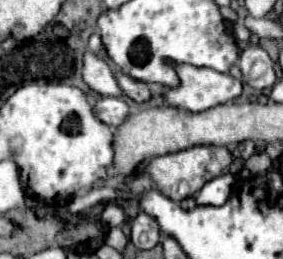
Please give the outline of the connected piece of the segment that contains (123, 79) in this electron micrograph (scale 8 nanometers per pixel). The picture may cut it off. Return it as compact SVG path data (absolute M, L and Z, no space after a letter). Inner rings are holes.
M118 72L116 78L118 78L118 84L124 90L124 94L128 94L134 102L146 102L150 98L150 90L148 90L146 82L140 82L124 72Z

